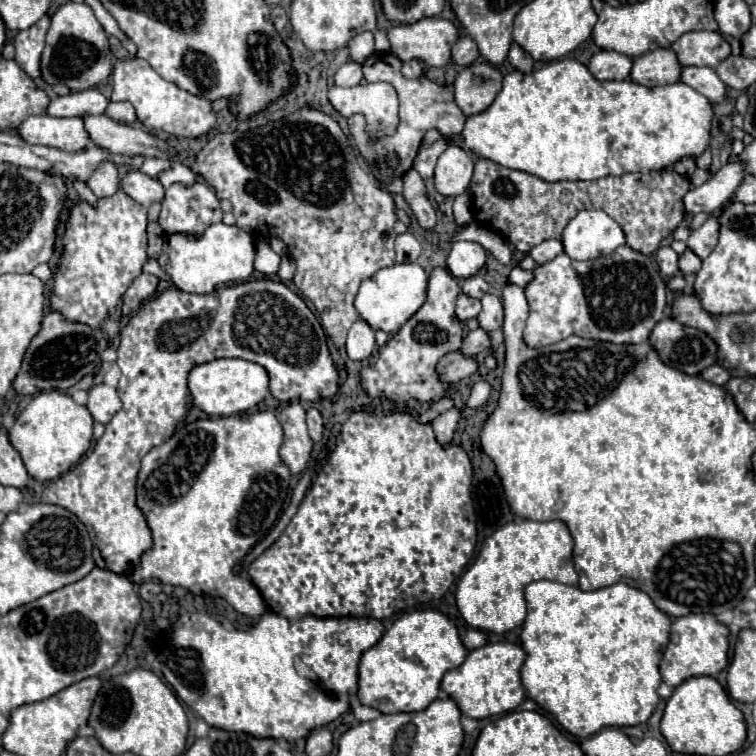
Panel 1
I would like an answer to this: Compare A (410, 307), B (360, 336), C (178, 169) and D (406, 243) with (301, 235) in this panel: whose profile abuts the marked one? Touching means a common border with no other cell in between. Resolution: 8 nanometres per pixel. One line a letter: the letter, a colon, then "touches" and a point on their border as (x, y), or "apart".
A: touches (359, 286)
B: touches (349, 330)
C: touches (194, 172)
D: touches (394, 248)

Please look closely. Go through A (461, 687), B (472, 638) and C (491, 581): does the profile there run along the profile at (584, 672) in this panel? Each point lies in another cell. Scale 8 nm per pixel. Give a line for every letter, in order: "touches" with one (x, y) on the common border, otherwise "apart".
A: touches (520, 669)
B: apart
C: touches (534, 581)

